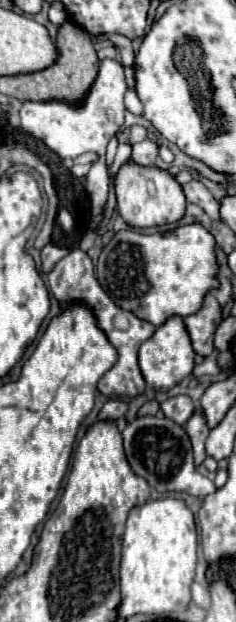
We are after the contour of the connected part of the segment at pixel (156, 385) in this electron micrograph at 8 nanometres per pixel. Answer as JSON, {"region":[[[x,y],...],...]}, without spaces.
{"region":[[[173,315],[163,325],[157,327],[153,337],[149,337],[141,349],[139,349],[139,367],[147,381],[147,387],[157,391],[167,391],[169,387],[177,385],[181,379],[185,379],[193,367],[195,367],[195,351],[189,341],[189,333],[185,329],[183,317]]]}

